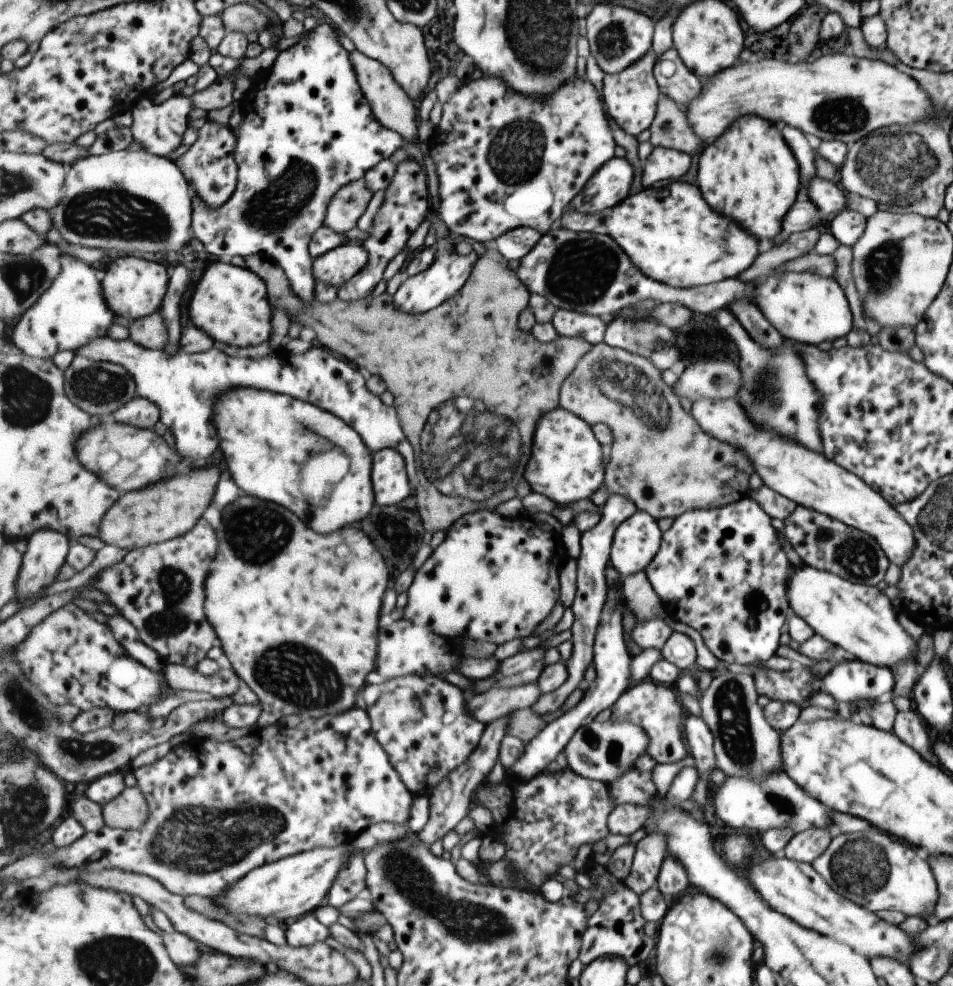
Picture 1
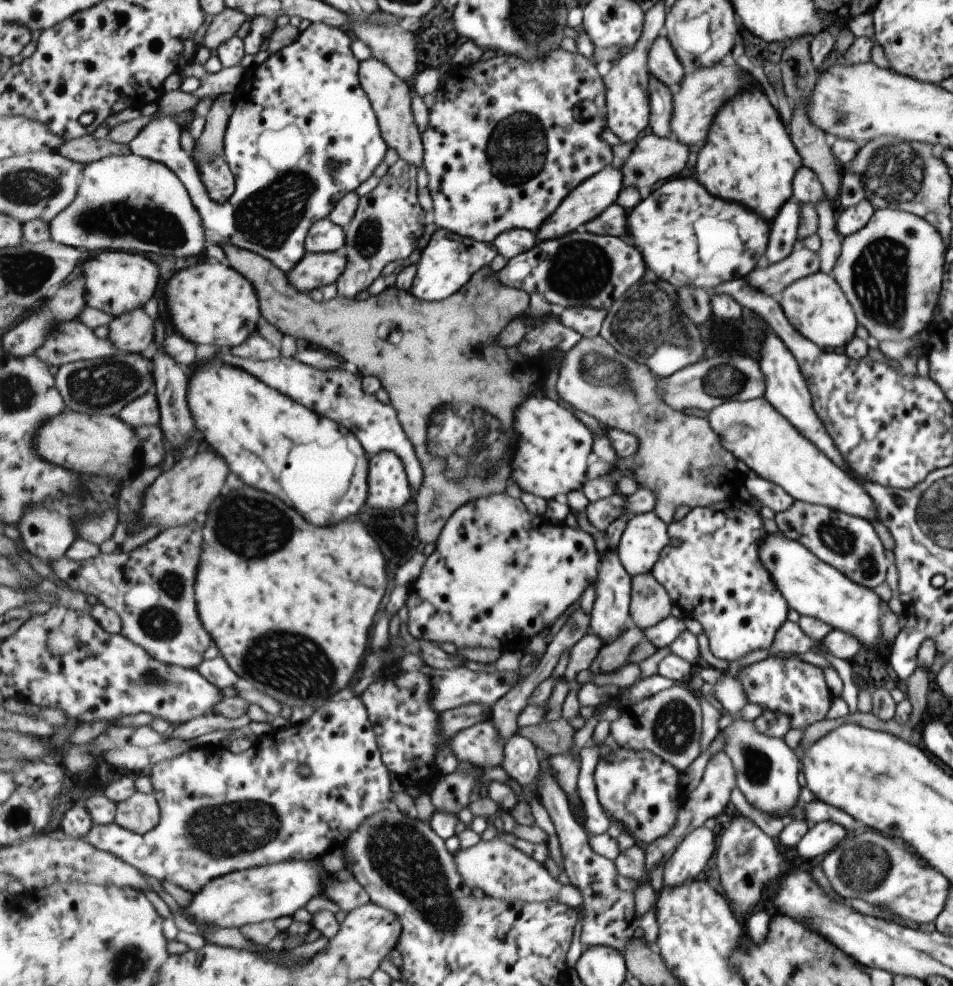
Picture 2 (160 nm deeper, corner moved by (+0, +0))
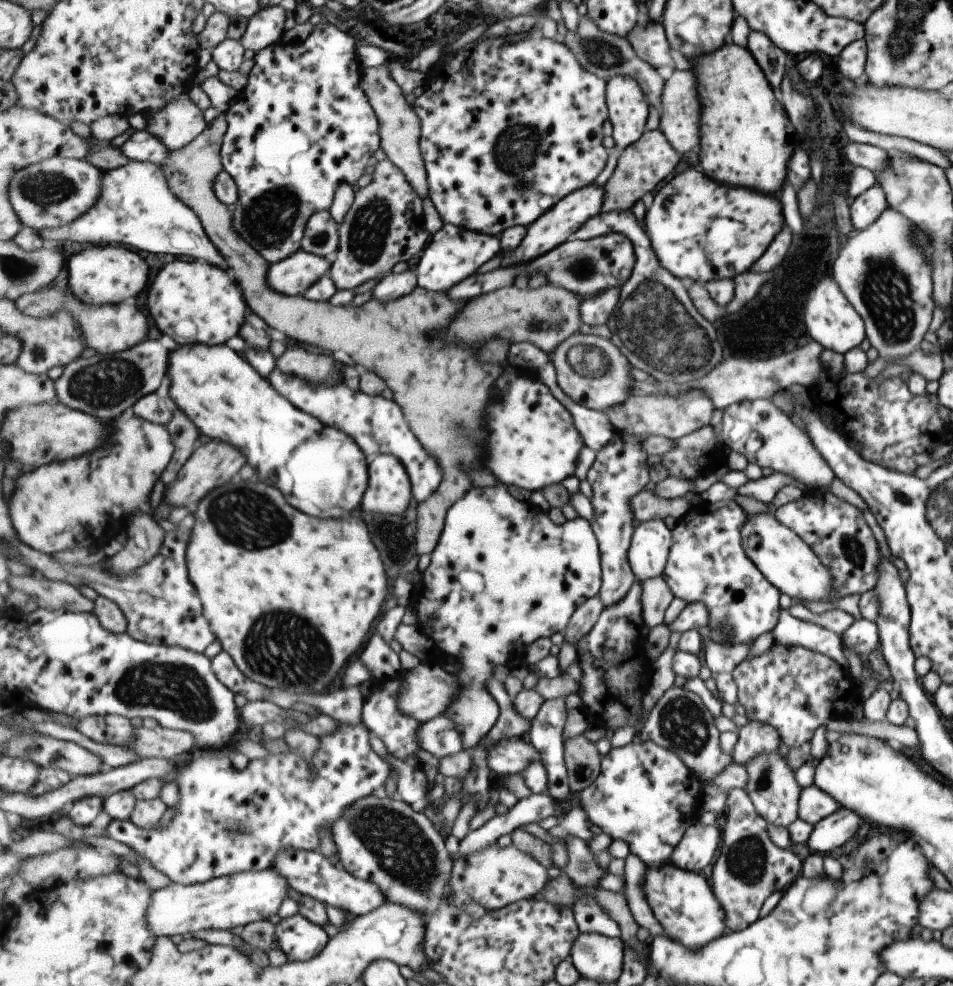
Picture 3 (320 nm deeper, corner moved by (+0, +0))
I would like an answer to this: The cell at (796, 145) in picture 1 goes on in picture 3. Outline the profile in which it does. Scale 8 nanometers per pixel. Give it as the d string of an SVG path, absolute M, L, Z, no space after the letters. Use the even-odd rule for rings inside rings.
M750 32L750 34L751 56L755 58L755 62L763 70L763 74L769 80L769 84L773 86L773 90L777 92L777 86L781 84L781 74L783 74L783 68L785 68L783 64L785 64L787 55L783 50L771 44L761 32Z

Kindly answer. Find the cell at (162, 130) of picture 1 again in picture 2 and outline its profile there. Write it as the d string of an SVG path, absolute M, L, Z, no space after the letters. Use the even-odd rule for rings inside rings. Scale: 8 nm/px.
M311 23L297 39L290 45L271 54L263 63L248 68L243 84L235 94L234 105L236 109L230 118L230 126L226 132L224 143L224 154L226 161L230 164L231 170L236 178L236 191L229 202L215 202L208 193L204 182L202 181L198 166L193 160L193 156L187 154L181 148L181 131L183 127L178 122L178 117L155 117L129 144L131 152L136 155L166 164L186 185L186 189L194 199L196 208L202 214L206 224L206 237L208 242L223 246L235 245L237 248L244 248L261 256L268 258L273 264L283 269L283 272L293 270L308 253L306 247L306 238L311 226L321 219L326 219L336 207L336 204L348 193L357 190L366 180L369 180L375 172L375 168L385 160L385 154L389 150L387 141L382 137L382 128L378 121L378 115L375 112L374 105L371 104L370 96L367 96L366 90L362 87L360 80L360 60L355 56L352 45L354 44L353 36L347 29L332 27L323 23Z

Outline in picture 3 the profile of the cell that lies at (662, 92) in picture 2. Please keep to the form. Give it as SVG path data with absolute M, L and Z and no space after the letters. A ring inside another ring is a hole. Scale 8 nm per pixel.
M587 14L580 19L577 32L573 32L573 30L567 31L564 44L575 52L579 62L589 72L597 74L597 76L602 77L607 82L618 75L633 76L639 82L639 85L642 86L642 90L646 93L647 100L651 106L658 108L660 111L667 82L661 78L661 74L651 64L648 64L637 54L637 50L633 48L633 44L629 42L628 38L599 30L597 22Z

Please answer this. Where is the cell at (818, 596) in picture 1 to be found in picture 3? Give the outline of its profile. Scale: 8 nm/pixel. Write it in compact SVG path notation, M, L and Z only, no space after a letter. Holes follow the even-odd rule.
M771 513L753 514L743 526L743 545L747 556L759 564L759 572L771 580L771 585L790 599L799 602L832 602L833 588L827 568L817 556L799 539L797 533L783 526Z

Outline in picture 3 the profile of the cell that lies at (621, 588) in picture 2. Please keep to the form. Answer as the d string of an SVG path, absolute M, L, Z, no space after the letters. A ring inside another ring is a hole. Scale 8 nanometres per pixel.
M617 432L615 438L596 454L596 461L588 471L587 481L592 488L592 504L595 508L595 518L590 521L598 537L602 553L602 584L601 602L605 608L619 604L631 592L638 582L634 569L631 568L629 552L635 531L635 514L631 510L633 498L644 492L651 481L649 454L643 448L643 440L647 436L629 436Z

